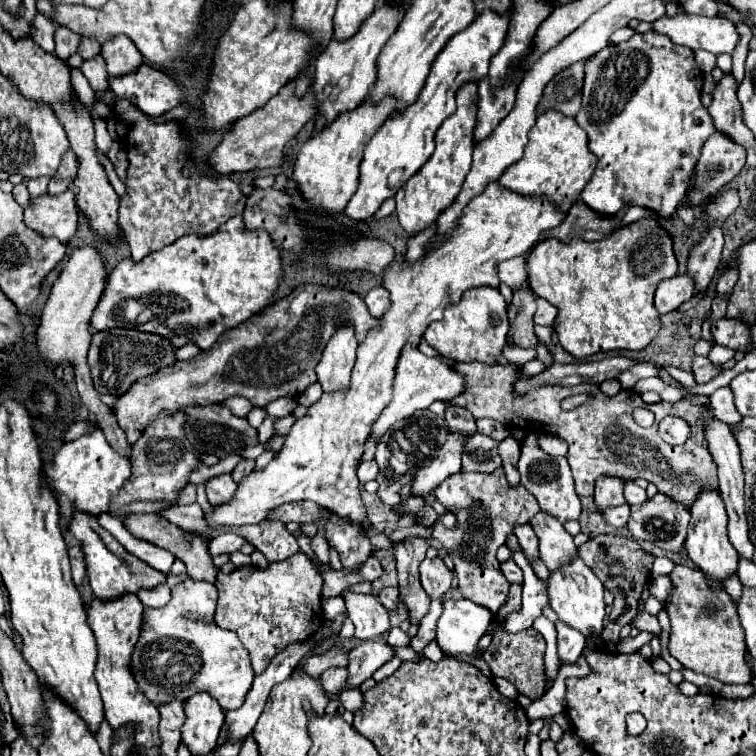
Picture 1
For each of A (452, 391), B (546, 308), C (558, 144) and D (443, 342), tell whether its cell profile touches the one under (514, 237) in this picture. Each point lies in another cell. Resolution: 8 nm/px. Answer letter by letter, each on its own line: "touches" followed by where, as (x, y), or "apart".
A: touches (392, 385)
B: apart
C: touches (531, 196)
D: touches (456, 302)

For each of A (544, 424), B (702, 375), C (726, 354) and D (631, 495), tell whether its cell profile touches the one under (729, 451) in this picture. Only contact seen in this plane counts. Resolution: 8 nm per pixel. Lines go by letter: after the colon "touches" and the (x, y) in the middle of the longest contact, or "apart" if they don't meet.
A: touches (710, 453)
B: apart
C: apart
D: apart

